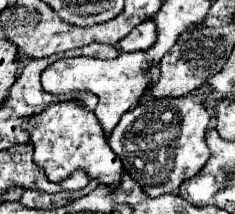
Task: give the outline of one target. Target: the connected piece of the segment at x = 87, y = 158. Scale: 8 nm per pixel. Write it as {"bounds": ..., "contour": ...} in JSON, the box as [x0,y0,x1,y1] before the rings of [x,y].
{"bounds":[25,100,123,190],"contour":[[[75,100],[53,104],[45,112],[25,118],[25,128],[31,134],[31,142],[35,148],[33,158],[45,170],[51,182],[63,182],[73,172],[83,170],[89,176],[89,180],[97,180],[109,190],[119,188],[123,164],[117,158],[117,154],[109,148],[105,132],[97,122],[95,114],[85,112],[85,108],[81,108],[81,104],[77,104]]]}

